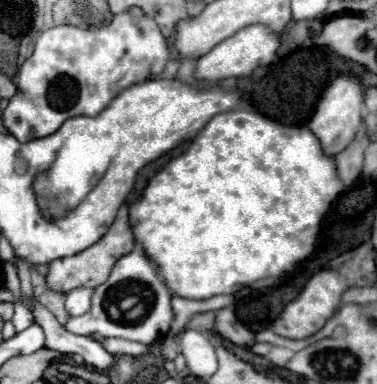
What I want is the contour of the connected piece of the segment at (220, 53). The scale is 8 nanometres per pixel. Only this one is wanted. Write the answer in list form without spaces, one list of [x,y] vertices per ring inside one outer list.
[[[263,24],[247,26],[241,32],[237,32],[235,36],[231,36],[225,42],[217,44],[205,56],[201,56],[195,64],[195,78],[205,80],[205,82],[221,82],[221,80],[227,80],[227,78],[249,76],[257,66],[271,64],[279,46],[281,46],[279,36],[273,34],[267,26],[263,26]]]

